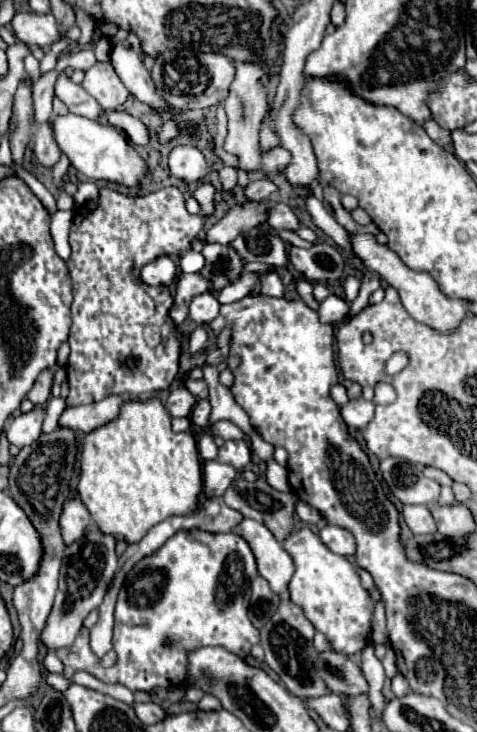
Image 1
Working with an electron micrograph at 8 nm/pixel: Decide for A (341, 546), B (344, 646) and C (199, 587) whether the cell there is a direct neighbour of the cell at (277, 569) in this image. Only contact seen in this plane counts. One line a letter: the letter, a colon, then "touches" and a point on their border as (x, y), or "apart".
A: apart
B: touches (293, 564)
C: touches (250, 549)

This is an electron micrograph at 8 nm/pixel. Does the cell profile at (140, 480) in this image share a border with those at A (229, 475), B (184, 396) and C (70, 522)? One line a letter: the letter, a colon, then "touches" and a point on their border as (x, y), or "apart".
A: touches (202, 480)
B: touches (167, 412)
C: touches (86, 508)

